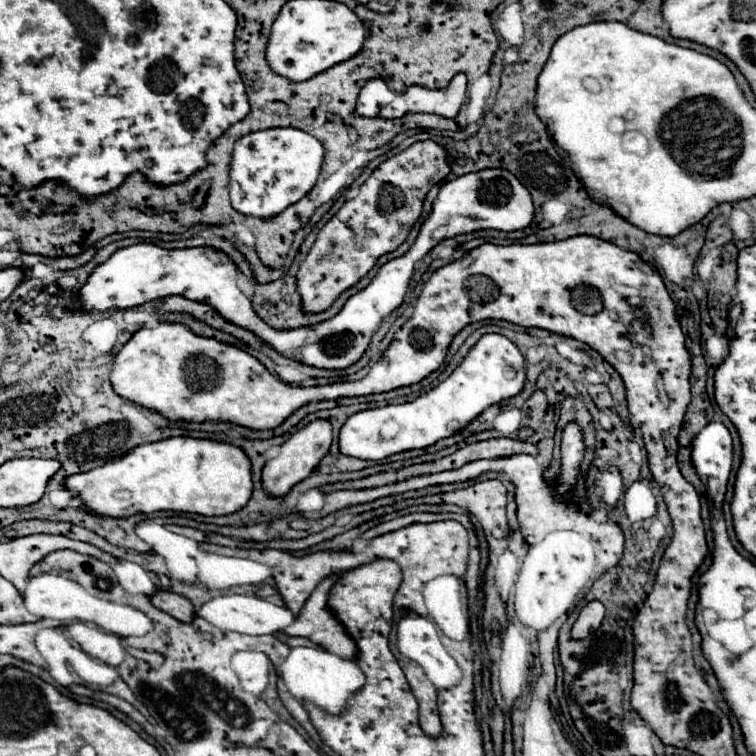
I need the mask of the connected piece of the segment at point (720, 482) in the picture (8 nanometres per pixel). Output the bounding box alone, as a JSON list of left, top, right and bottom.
[691,422,733,510]

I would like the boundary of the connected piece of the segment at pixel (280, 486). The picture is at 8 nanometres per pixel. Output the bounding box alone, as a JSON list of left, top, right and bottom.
[261,420,331,498]

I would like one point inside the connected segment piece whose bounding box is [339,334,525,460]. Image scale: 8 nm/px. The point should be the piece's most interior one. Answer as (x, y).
(494, 370)

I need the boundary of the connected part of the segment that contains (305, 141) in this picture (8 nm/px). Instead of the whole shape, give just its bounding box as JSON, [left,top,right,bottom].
[231,128,323,220]

